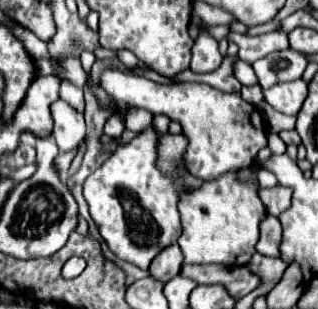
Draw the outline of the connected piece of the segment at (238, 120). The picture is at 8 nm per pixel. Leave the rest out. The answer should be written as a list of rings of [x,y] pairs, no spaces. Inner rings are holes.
[[[104,71],[100,81],[106,93],[118,101],[118,105],[130,103],[132,107],[140,107],[152,111],[154,115],[166,115],[170,121],[178,121],[182,125],[182,135],[188,139],[188,149],[184,153],[186,167],[190,175],[202,181],[256,165],[258,151],[268,145],[268,131],[262,113],[244,101],[240,93],[224,93],[204,83],[162,85],[122,71]]]

